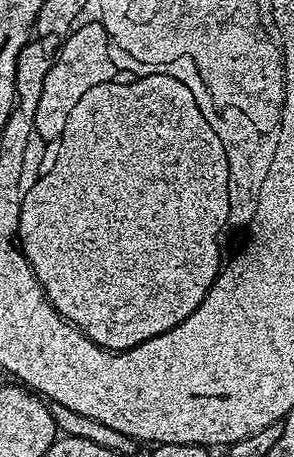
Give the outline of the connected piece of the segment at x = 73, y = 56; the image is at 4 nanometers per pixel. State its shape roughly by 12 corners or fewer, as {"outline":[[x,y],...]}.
{"outline":[[100,31],[69,33],[39,94],[35,129],[60,141],[71,109],[116,79]]}

